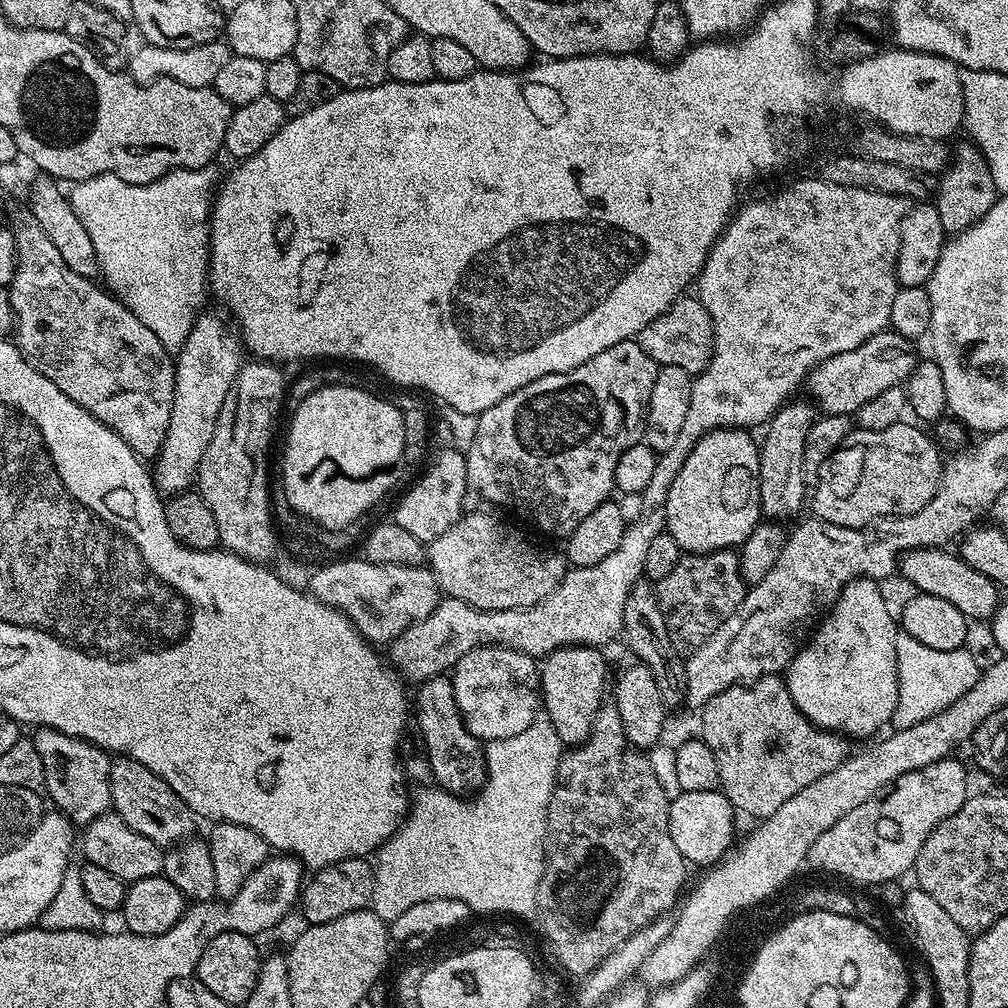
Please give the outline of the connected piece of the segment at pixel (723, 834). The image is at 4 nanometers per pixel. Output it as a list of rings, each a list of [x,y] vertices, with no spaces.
[[[683,791],[669,803],[668,825],[670,836],[687,863],[704,866],[718,861],[734,838],[736,811],[723,791]]]

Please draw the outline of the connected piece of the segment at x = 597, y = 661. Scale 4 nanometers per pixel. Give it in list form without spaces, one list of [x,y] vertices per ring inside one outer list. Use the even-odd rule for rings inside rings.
[[[572,645],[559,648],[549,653],[542,666],[542,704],[546,706],[547,719],[551,721],[561,743],[566,746],[579,746],[585,740],[580,736],[568,736],[564,732],[564,724],[568,724],[568,708],[592,708],[588,704],[588,688],[596,688],[596,692],[607,693],[606,662],[601,654],[601,649],[591,645]],[[564,676],[580,676],[580,680],[572,680],[572,684],[564,684]]]

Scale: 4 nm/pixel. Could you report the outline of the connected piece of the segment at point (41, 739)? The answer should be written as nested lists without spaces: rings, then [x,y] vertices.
[[[43,726],[35,729],[36,733],[31,733],[31,740],[34,746],[38,746],[38,755],[42,758],[42,766],[46,770],[44,788],[52,795],[52,800],[57,809],[63,812],[76,826],[87,826],[94,818],[98,818],[103,812],[109,811],[113,807],[111,798],[111,766],[113,757],[97,744],[92,744],[88,740],[79,740],[76,736],[71,736],[65,732],[60,732],[54,728]]]

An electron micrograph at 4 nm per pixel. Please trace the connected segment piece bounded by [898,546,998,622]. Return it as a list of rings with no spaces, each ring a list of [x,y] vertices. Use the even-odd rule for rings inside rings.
[[[947,547],[916,548],[906,552],[898,561],[899,575],[904,575],[913,584],[917,593],[925,592],[938,598],[946,598],[950,606],[958,606],[958,610],[967,616],[969,621],[991,621],[996,613],[998,603],[997,585],[990,578],[976,572],[966,561],[961,560],[955,551],[947,552]]]

